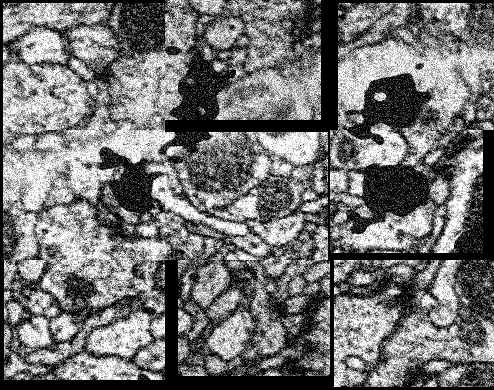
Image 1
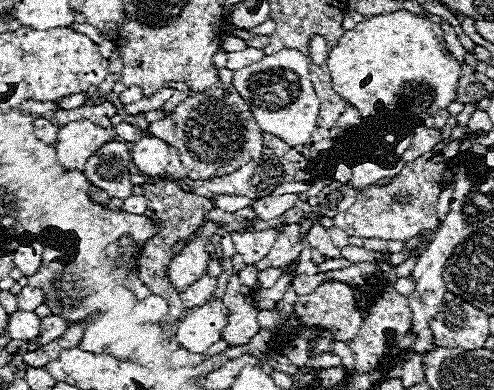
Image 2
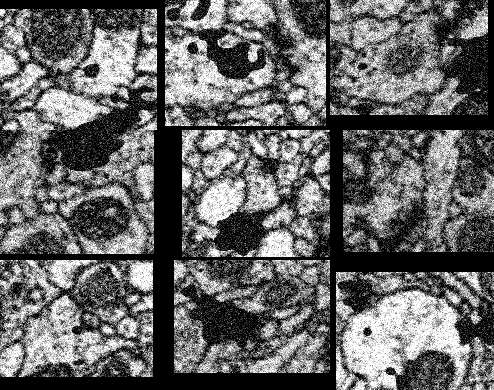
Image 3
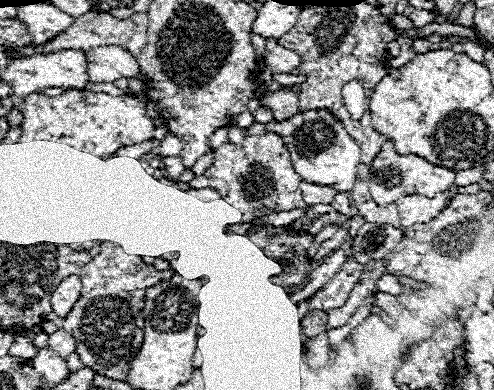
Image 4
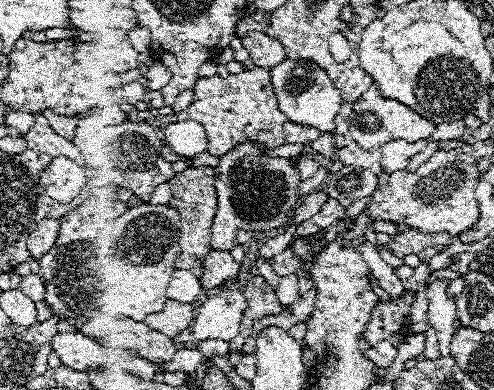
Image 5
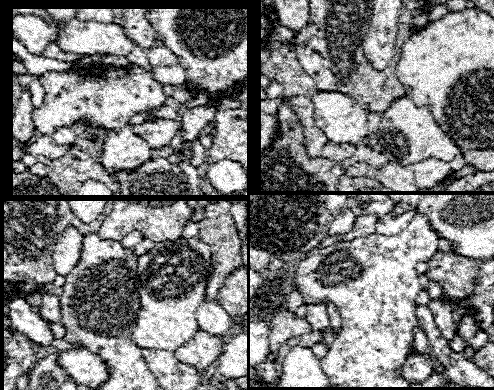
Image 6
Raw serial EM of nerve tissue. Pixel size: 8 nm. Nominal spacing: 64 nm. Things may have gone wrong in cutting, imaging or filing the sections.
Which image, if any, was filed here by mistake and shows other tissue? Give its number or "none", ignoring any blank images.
none

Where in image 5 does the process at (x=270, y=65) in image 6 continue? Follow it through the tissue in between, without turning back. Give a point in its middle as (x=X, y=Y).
(x=267, y=52)

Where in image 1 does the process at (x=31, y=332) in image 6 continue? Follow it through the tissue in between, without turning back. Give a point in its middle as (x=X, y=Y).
(x=35, y=332)

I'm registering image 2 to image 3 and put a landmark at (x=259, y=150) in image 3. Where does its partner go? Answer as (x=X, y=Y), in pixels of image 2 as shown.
(x=237, y=276)

